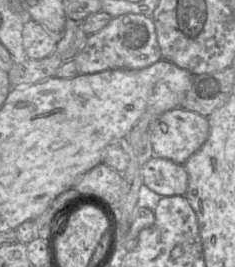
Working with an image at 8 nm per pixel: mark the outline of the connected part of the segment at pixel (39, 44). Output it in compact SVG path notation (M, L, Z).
M28 20L22 30L23 47L28 59L40 60L56 48L58 39L34 20Z

